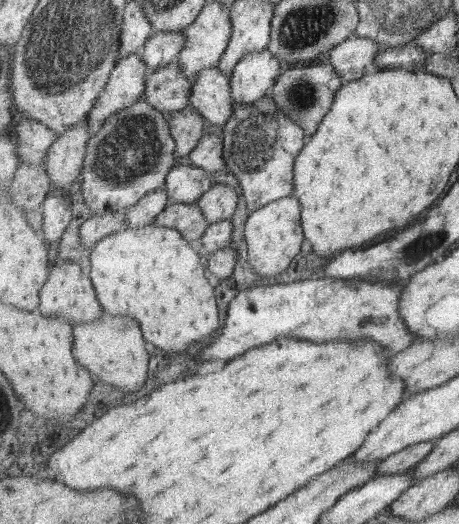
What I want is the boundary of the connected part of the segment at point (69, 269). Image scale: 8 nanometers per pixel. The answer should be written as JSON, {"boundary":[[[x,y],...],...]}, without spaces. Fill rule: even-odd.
{"boundary":[[[65,263],[53,269],[53,275],[49,275],[49,283],[41,291],[41,309],[45,315],[55,317],[67,317],[73,325],[83,321],[95,321],[103,315],[103,307],[97,299],[97,291],[93,287],[93,281],[83,275],[83,269],[79,263]]]}

